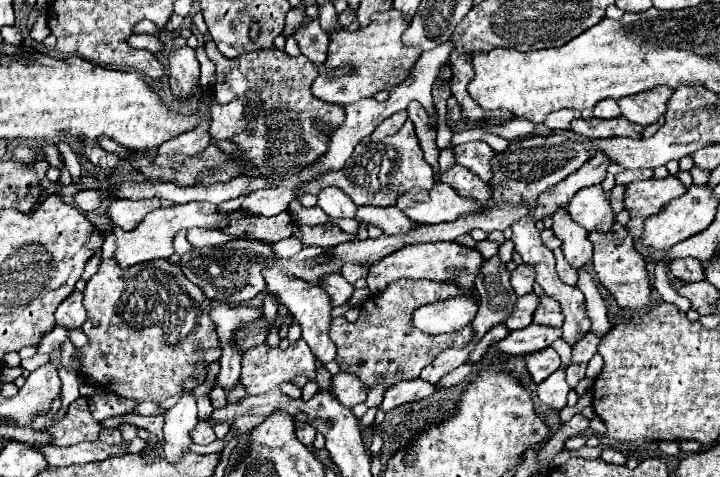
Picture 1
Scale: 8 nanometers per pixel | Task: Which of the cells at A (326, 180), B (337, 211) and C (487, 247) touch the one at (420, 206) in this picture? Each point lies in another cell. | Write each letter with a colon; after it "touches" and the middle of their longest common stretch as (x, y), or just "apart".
A: touches (412, 188)
B: apart
C: apart

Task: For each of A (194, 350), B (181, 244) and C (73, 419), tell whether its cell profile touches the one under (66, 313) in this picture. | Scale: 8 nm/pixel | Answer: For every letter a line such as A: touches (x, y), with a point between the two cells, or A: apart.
A: touches (84, 309)
B: apart
C: apart

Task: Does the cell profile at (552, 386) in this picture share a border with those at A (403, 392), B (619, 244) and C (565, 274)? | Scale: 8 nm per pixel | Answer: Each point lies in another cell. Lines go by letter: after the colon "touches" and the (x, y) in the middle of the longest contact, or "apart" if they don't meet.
A: apart
B: apart
C: apart

